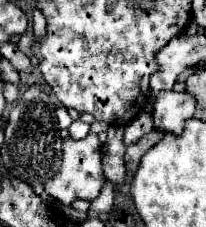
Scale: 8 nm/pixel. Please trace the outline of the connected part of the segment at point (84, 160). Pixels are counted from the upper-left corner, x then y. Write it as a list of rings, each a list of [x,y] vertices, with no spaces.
[[[90,131],[88,137],[84,137],[80,141],[66,137],[62,141],[62,153],[64,153],[64,161],[62,161],[60,173],[44,185],[46,193],[62,205],[72,205],[72,201],[76,201],[76,199],[86,199],[86,201],[96,199],[100,195],[102,187],[106,185],[106,177],[102,171],[102,155],[100,155],[98,135]]]

